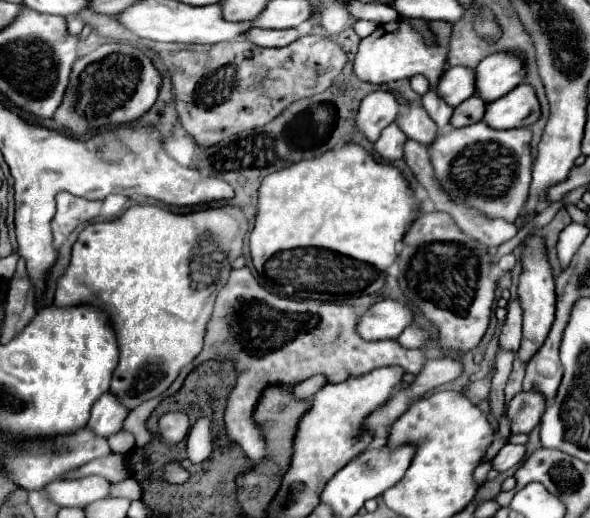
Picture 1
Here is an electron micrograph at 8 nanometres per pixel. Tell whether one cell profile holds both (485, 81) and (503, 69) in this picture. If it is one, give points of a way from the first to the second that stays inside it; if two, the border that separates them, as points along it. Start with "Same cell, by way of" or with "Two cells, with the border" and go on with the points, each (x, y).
Same cell, by way of (494, 75)

